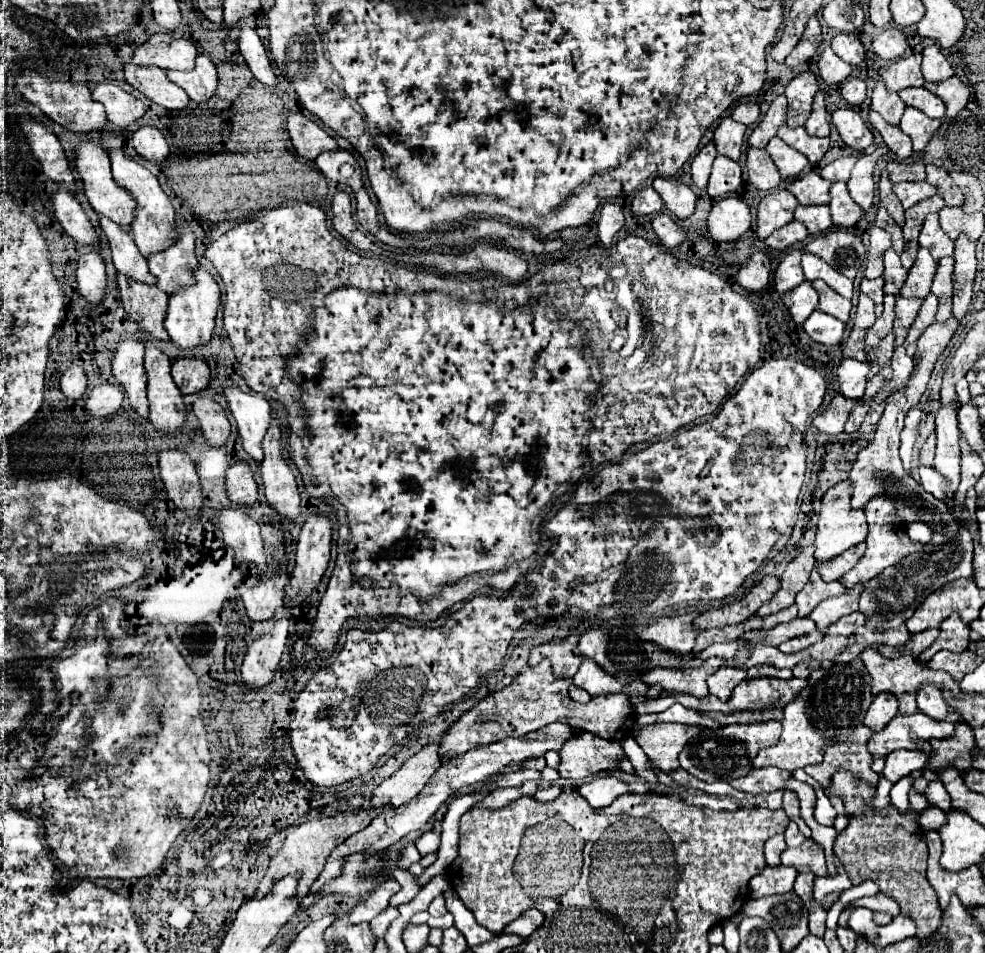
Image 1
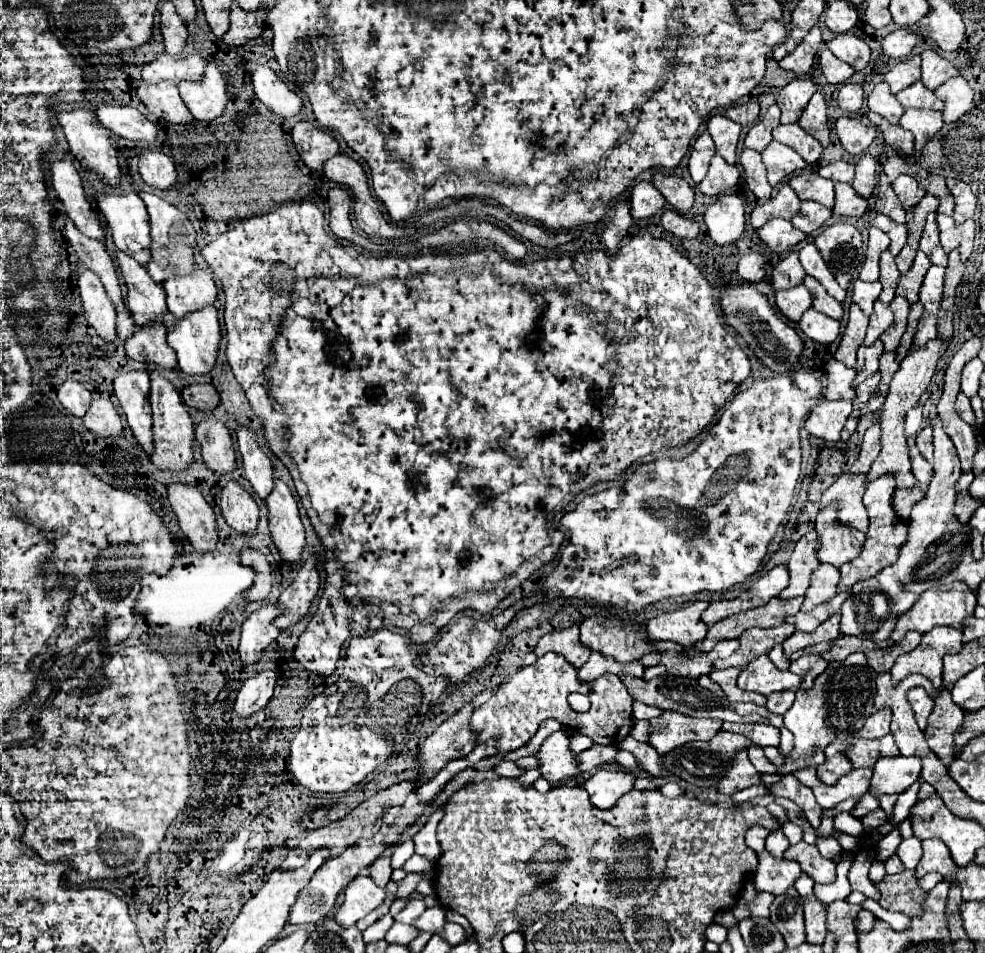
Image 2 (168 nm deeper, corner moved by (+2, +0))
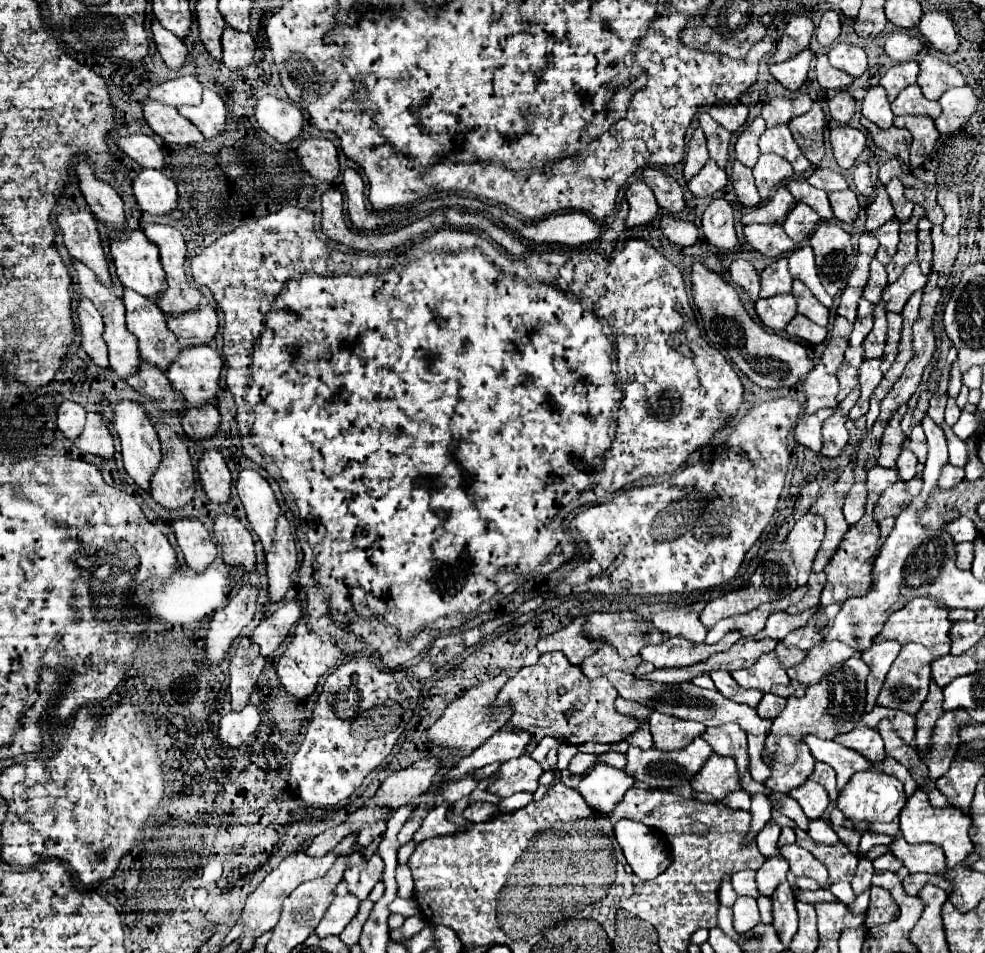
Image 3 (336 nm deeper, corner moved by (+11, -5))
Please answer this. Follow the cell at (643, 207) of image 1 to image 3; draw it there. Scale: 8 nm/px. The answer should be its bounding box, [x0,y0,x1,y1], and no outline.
[626,179,658,227]

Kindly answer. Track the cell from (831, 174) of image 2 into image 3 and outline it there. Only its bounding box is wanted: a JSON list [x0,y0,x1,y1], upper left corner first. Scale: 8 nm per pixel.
[808,169,848,191]

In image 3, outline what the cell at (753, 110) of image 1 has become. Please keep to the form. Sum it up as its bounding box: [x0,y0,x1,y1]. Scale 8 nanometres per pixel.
[710,103,748,133]

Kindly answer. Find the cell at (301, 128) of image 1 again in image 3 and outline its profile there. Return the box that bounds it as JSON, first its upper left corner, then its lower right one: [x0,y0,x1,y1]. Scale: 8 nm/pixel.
[296,137,340,181]

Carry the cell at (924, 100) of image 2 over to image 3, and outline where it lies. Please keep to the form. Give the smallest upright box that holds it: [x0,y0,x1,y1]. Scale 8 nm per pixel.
[892,85,940,119]

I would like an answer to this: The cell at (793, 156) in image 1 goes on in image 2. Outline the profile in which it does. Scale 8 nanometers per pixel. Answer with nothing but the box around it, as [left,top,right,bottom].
[763,140,807,186]

